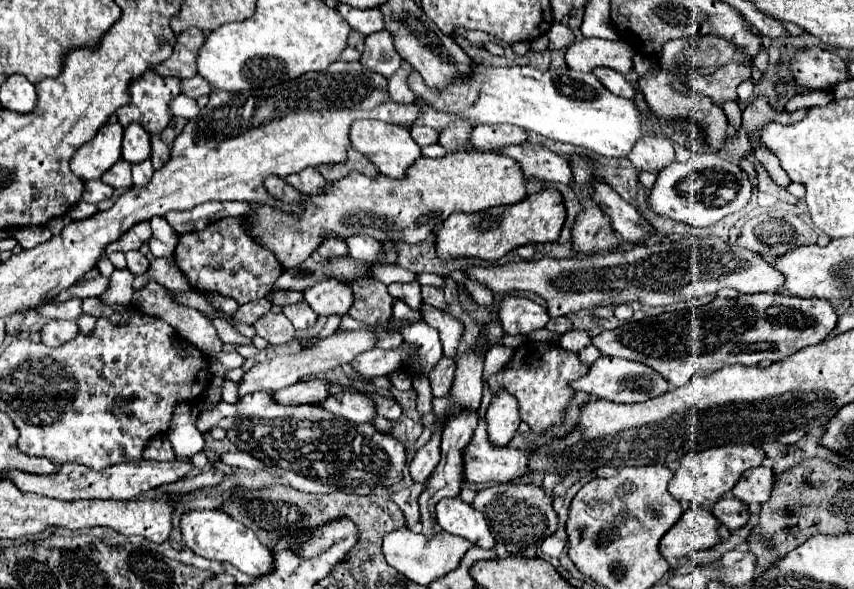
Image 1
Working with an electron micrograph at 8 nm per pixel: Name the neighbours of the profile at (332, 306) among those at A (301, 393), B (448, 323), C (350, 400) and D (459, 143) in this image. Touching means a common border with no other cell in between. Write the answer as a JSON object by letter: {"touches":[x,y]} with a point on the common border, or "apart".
{"A":"apart","B":"apart","C":"apart","D":"apart"}

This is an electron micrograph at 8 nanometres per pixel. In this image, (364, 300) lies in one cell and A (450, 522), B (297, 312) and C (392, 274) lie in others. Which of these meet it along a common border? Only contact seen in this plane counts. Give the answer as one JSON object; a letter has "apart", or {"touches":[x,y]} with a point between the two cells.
{"A":"apart","B":"apart","C":{"touches":[378,280]}}

